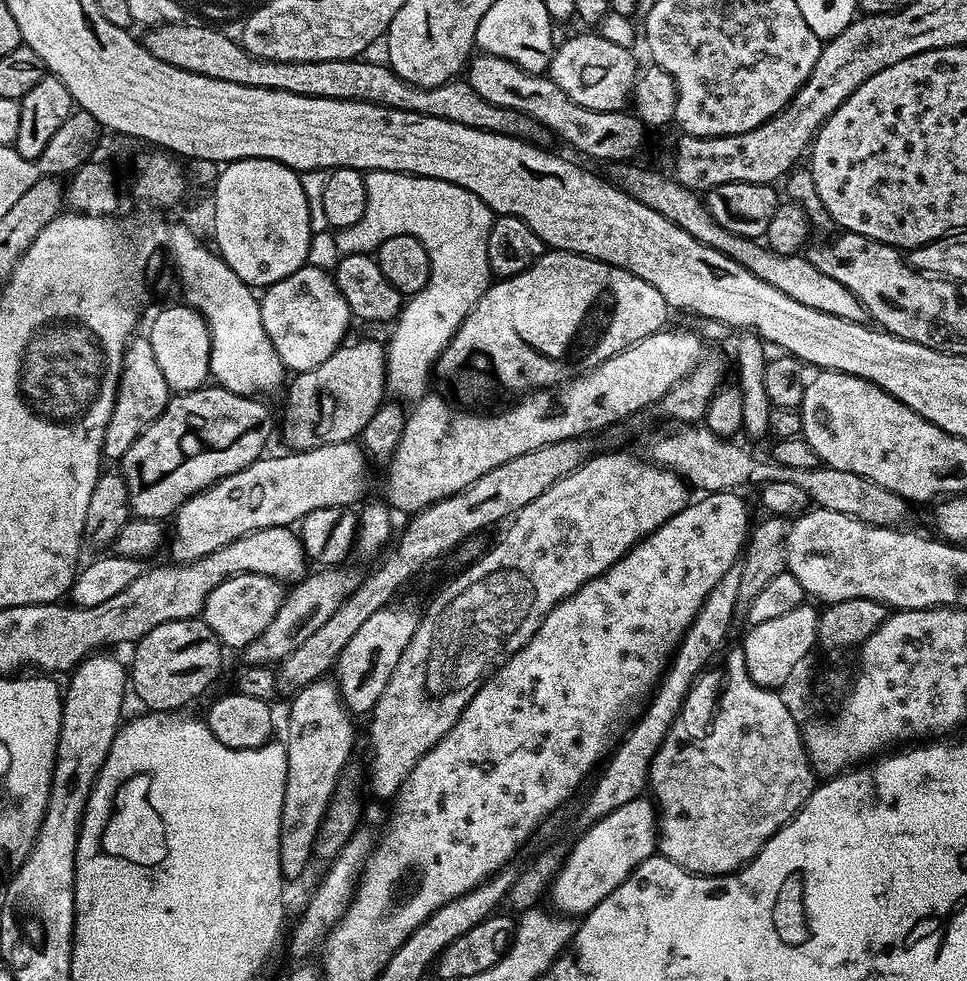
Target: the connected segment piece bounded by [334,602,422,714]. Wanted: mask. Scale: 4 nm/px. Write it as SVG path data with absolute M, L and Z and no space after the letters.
M393 603L378 610L378 614L373 614L354 633L354 638L346 642L342 654L336 660L334 683L340 690L340 699L353 714L371 713L378 698L382 698L382 690L386 690L386 682L390 682L390 674L394 674L394 666L398 666L398 658L402 658L406 646L410 646L410 638L414 638L414 630L418 630L421 609L400 603Z

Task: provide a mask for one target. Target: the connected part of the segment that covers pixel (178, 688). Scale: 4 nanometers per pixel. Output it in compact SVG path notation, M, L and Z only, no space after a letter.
M203 619L175 620L162 626L154 626L150 634L146 634L134 645L136 653L130 664L130 688L145 704L145 709L156 714L172 714L183 704L196 700L208 688L208 680L216 676L212 668L208 668L208 640L210 633Z

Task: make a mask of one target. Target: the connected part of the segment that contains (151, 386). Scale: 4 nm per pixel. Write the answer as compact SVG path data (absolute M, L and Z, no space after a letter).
M136 334L128 341L124 349L124 369L120 375L118 394L114 402L114 410L110 414L110 422L104 431L104 447L102 456L105 461L119 462L134 446L134 442L162 414L170 399L170 389L166 378L162 378L162 370L154 359L154 350L150 346L147 335Z

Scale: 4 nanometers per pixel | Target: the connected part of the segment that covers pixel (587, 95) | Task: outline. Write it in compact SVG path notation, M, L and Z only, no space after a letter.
M584 31L588 32L582 33L581 36L572 36L555 47L552 53L552 63L548 65L547 75L551 76L552 81L571 101L584 109L602 110L603 112L621 111L629 101L630 91L632 85L635 84L635 76L638 71L638 64L634 62L633 53L627 48L607 41L598 32Z

